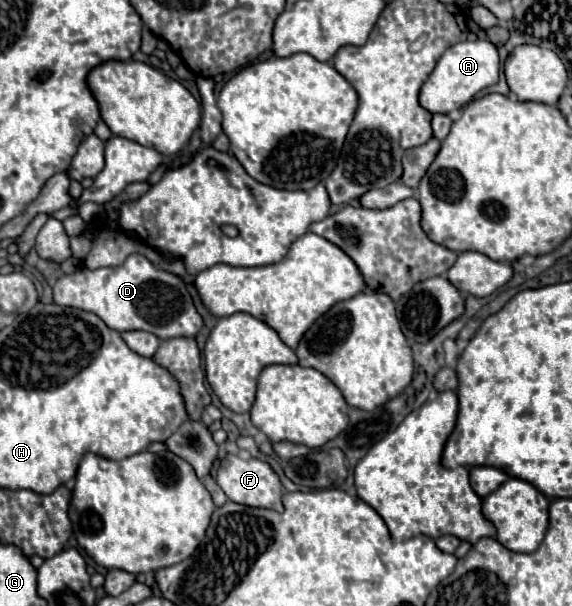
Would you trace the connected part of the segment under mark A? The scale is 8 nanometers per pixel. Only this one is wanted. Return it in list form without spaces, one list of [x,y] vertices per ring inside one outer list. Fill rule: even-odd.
[[[485,39],[463,41],[463,43],[449,47],[441,55],[433,73],[429,75],[429,79],[423,83],[419,91],[419,103],[423,109],[427,109],[433,115],[435,113],[449,115],[451,111],[459,111],[461,107],[465,107],[475,97],[475,93],[479,93],[481,89],[495,85],[497,79],[499,79],[497,47]]]

